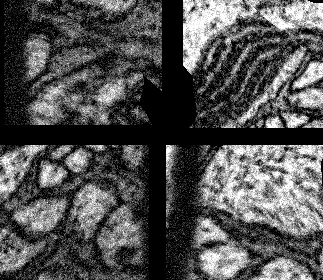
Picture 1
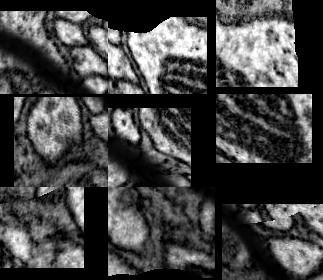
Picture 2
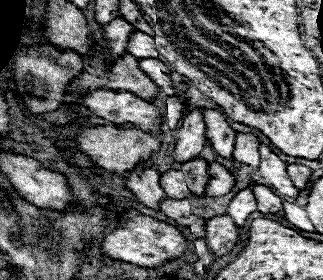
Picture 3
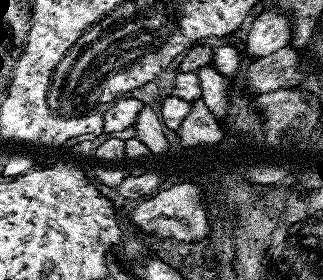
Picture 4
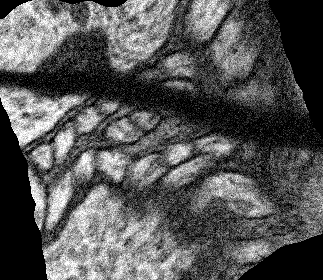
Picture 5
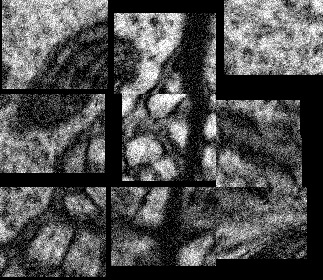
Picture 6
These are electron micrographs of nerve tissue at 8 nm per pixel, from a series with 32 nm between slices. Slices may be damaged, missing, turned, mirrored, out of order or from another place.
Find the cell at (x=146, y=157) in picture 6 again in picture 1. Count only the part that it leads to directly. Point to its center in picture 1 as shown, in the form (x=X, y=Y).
(x=291, y=120)

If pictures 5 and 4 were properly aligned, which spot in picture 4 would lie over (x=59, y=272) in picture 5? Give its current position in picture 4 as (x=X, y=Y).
(x=6, y=203)

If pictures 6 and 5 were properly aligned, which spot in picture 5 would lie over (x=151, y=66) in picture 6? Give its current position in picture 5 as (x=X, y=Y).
(x=69, y=102)

